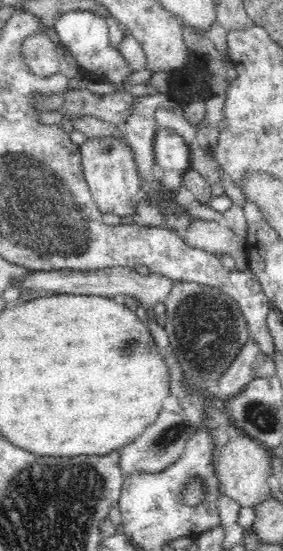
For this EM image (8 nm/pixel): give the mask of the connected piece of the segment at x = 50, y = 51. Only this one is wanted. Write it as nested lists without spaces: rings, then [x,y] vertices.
[[[45,31],[28,36],[21,44],[25,65],[36,77],[49,78],[60,71],[58,49]]]

